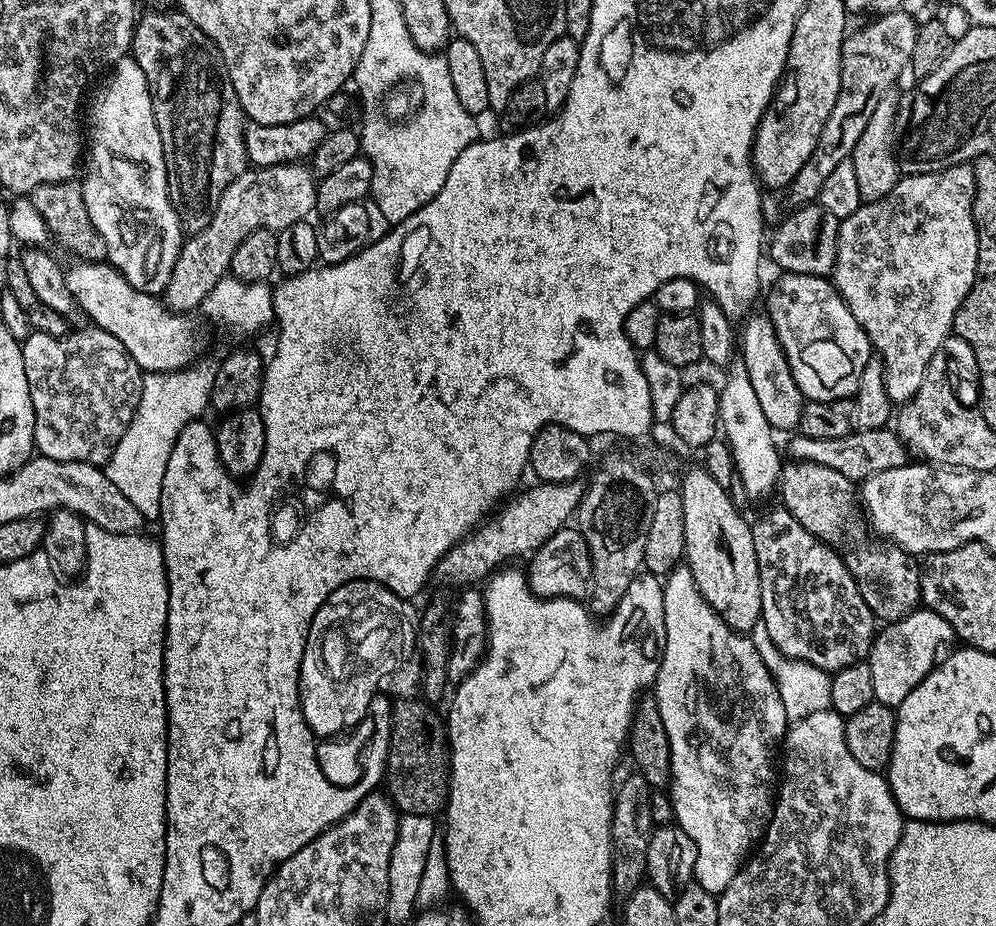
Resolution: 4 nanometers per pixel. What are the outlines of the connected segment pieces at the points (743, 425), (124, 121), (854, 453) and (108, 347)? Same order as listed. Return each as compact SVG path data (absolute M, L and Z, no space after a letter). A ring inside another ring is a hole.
M735 359L727 372L726 382L719 389L719 425L724 439L731 446L736 475L744 482L750 502L756 504L775 493L784 462L783 459L780 460L780 454L774 446L775 429L772 429L762 406L759 405L754 386L750 383L750 376L746 373L744 360Z
M126 55L112 65L105 76L108 77L104 85L97 90L92 100L92 129L86 132L87 139L88 136L92 139L92 149L86 152L88 169L84 176L82 172L86 214L90 214L94 230L98 230L98 234L102 234L102 242L106 242L107 263L118 269L130 286L159 297L170 283L170 274L182 243L180 219L168 197L168 171L164 161L162 134L158 130L158 122L154 122L154 106L142 66L138 66L131 55Z
M891 427L865 432L853 430L842 438L810 438L799 434L793 435L792 438L788 444L789 457L792 460L830 466L830 470L838 470L838 474L846 474L846 478L854 482L869 480L874 474L882 474L882 470L894 470L910 460L908 449Z
M87 327L62 336L32 331L22 342L22 362L34 406L35 451L62 462L104 466L134 418L142 373L114 334Z

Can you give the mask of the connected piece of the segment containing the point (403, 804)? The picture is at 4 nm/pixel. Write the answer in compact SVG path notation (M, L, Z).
M400 698L391 705L390 742L386 765L386 795L397 813L435 817L448 803L449 765L446 763L446 724L431 703Z

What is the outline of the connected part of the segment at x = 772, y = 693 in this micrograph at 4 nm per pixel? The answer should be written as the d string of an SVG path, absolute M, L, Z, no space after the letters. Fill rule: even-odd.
M688 567L673 568L663 577L662 587L666 638L660 653L660 669L654 681L654 695L658 714L662 714L662 726L666 726L666 738L670 738L673 814L675 823L696 847L695 883L700 884L702 890L719 894L740 873L772 818L778 795L778 749L790 721L786 718L770 670L766 670L762 658L758 658L751 635L736 632L722 622L706 598L702 598L694 574L690 574Z

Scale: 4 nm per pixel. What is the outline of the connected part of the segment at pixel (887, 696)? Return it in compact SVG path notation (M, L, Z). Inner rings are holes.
M925 608L916 609L904 619L889 621L872 641L866 658L874 685L875 703L885 704L893 710L899 708L906 694L932 673L944 644L953 643L954 639L955 632L950 624L940 614Z

